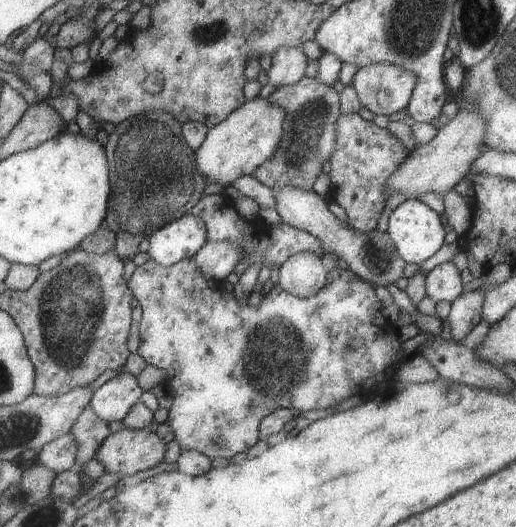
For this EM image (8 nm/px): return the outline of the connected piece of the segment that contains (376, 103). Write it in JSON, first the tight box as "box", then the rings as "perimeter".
{"box":[351,62,415,116],"perimeter":[[[387,62],[359,68],[351,83],[362,106],[388,116],[408,107],[415,84],[413,72]]]}

